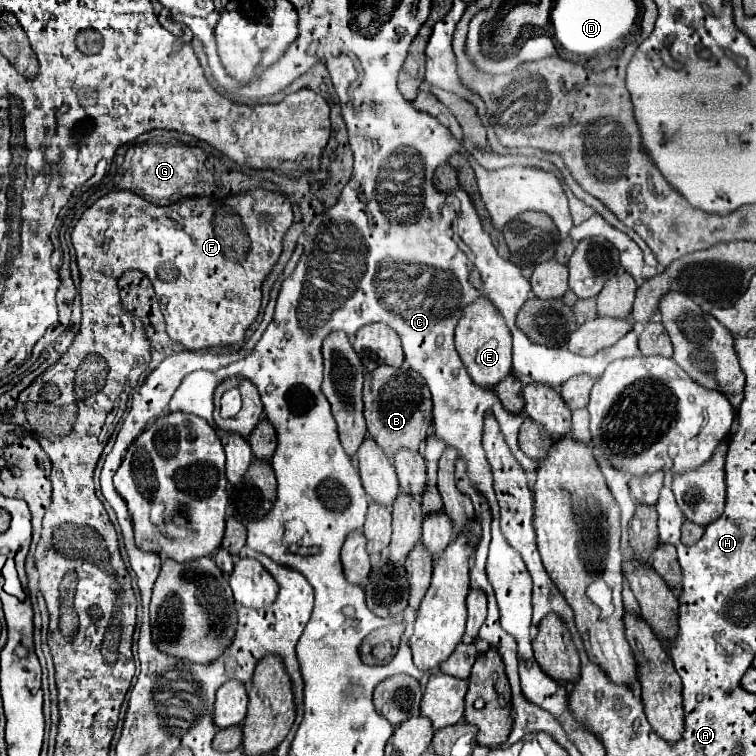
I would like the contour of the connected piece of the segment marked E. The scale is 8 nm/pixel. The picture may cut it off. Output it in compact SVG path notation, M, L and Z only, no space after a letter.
M486 296L476 298L464 308L464 314L456 326L456 350L468 368L472 380L484 388L496 386L504 380L512 368L512 336L502 314Z

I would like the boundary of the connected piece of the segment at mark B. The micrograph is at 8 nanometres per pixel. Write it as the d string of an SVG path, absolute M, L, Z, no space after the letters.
M386 364L378 366L364 376L364 416L368 434L388 456L400 448L418 450L432 424L432 400L424 378L414 370L392 368Z

